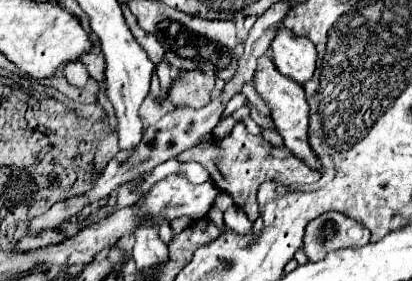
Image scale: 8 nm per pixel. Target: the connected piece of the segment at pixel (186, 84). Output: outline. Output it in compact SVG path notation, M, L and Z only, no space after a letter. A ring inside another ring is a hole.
M182 71L168 93L164 101L172 103L174 107L186 105L199 109L211 102L210 91L212 91L212 75L204 75L200 71Z

